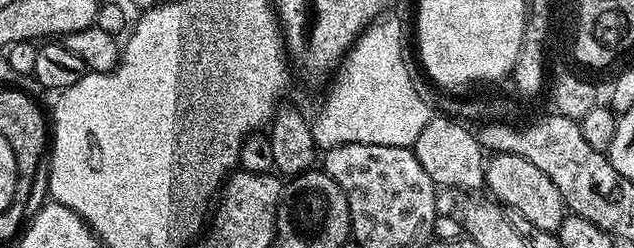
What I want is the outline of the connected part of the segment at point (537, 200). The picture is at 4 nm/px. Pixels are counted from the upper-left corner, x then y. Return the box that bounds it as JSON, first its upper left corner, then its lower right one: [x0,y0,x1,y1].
[483,153,565,231]

